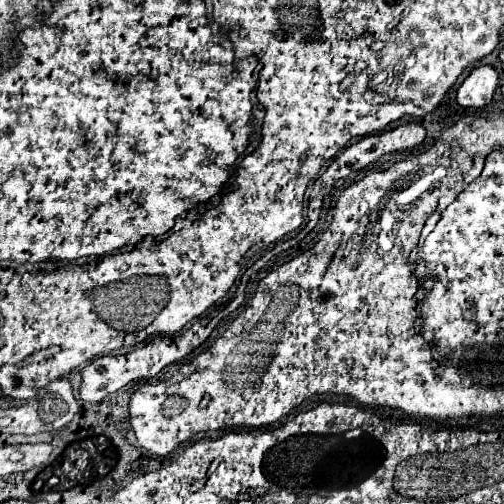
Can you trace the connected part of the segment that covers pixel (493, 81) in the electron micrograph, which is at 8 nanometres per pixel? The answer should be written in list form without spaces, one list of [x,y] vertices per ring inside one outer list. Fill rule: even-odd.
[[[479,66],[471,70],[465,82],[457,90],[457,104],[463,108],[481,108],[491,102],[497,88],[499,74],[491,66]]]

